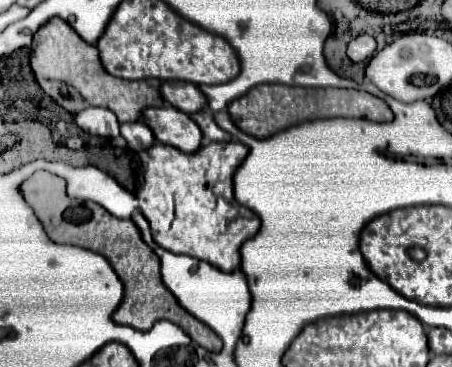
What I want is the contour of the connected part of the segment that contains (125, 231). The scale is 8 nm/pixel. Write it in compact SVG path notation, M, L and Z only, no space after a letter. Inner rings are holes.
M36 171L32 177L28 177L20 185L20 193L22 193L24 201L32 207L36 217L40 219L46 235L54 243L68 243L68 245L84 247L84 249L100 253L108 259L108 263L112 265L112 269L116 271L116 275L120 277L120 281L124 285L124 299L112 315L114 323L128 325L138 331L148 331L148 329L152 329L152 325L156 321L166 319L166 321L172 321L174 325L182 327L186 331L186 335L190 335L190 339L194 343L198 343L200 347L204 347L208 351L222 349L220 337L210 327L206 327L204 323L194 319L188 311L184 311L178 305L178 301L174 299L174 295L170 295L170 291L164 287L162 275L160 275L160 259L142 241L138 227L130 219L118 219L118 217L110 215L98 203L70 199L66 195L64 179L60 179L48 171Z

